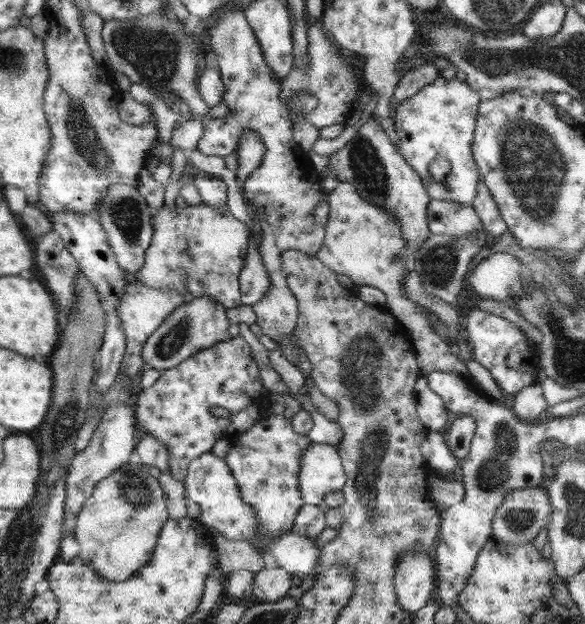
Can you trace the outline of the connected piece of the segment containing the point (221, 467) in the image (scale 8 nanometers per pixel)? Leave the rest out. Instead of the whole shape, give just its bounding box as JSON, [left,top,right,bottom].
[184,452,258,539]

